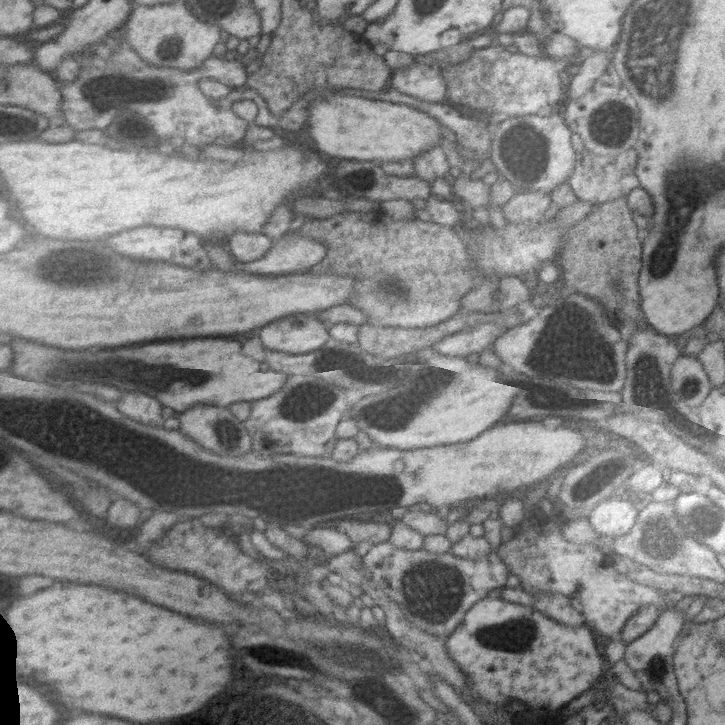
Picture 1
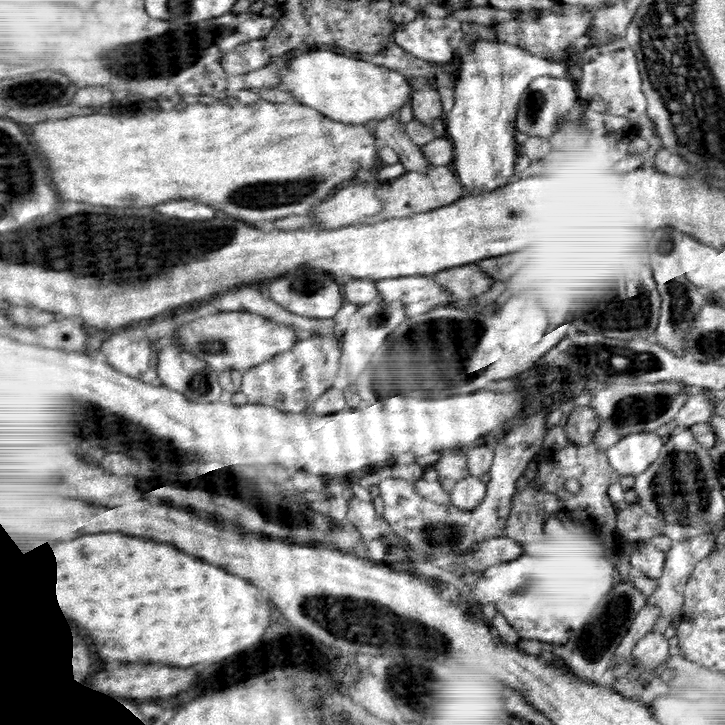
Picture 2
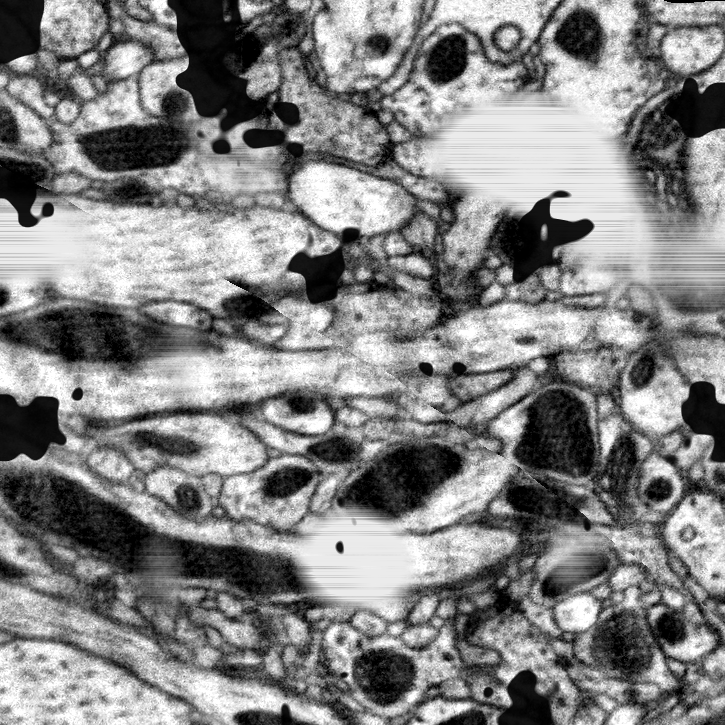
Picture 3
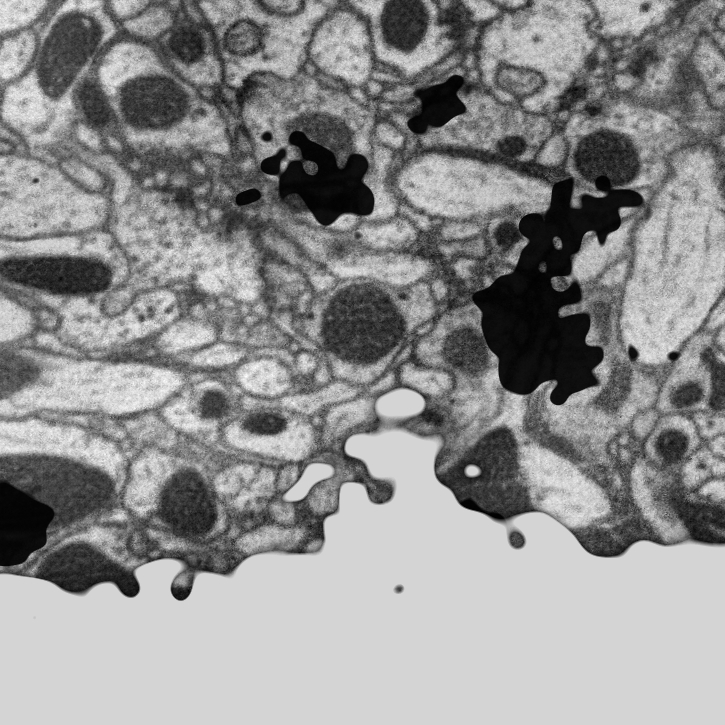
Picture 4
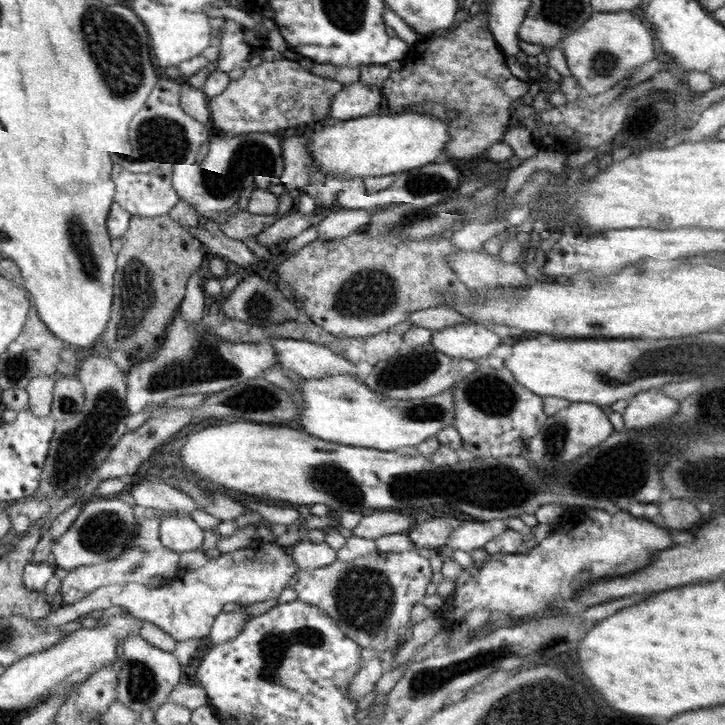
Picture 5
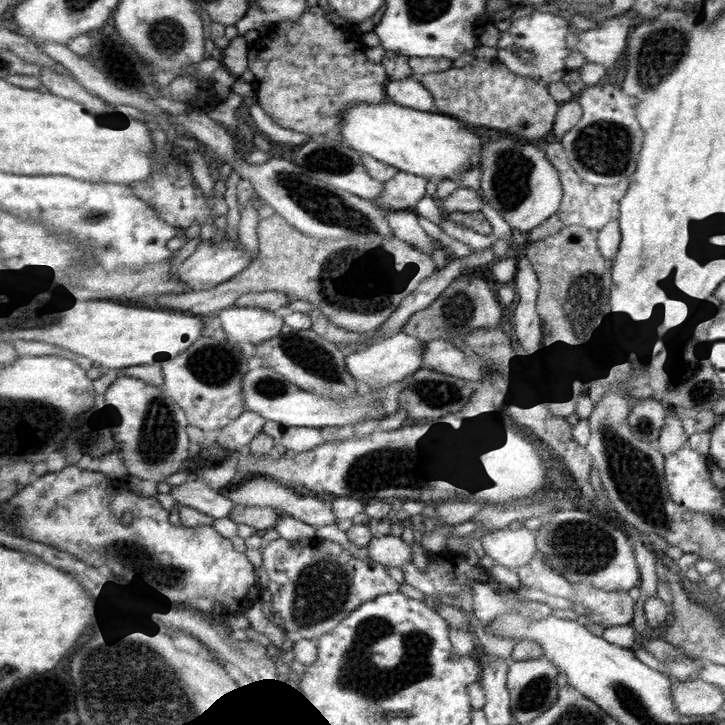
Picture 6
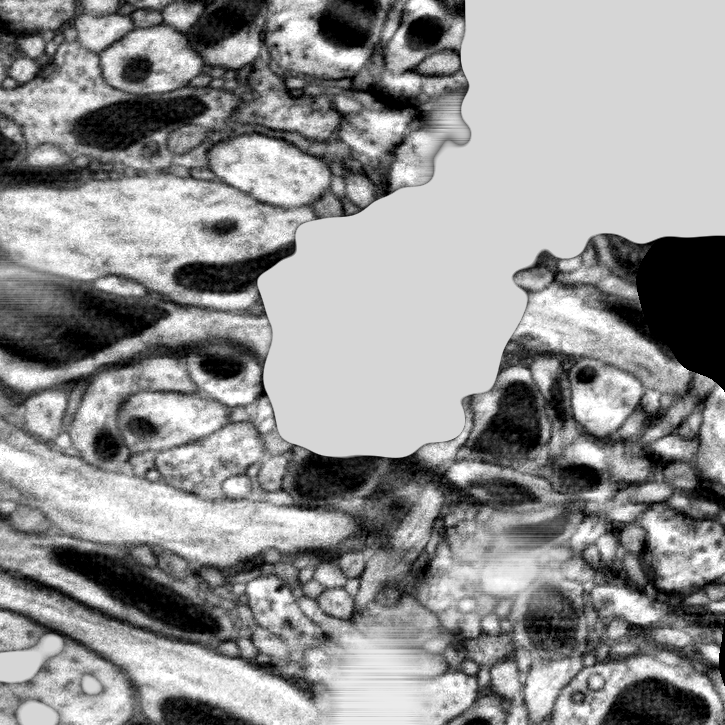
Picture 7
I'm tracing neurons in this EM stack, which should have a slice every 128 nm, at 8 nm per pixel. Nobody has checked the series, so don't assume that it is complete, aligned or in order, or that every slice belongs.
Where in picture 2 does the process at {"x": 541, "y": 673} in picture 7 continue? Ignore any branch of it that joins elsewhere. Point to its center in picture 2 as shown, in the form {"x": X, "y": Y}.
{"x": 682, "y": 558}

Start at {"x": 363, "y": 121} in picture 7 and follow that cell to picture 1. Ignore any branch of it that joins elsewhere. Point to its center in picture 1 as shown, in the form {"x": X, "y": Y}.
{"x": 424, "y": 82}

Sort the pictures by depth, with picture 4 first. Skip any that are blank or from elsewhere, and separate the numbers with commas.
4, 6, 5, 1, 3, 2, 7

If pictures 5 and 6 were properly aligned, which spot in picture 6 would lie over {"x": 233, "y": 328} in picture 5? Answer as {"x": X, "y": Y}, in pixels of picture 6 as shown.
{"x": 486, "y": 328}

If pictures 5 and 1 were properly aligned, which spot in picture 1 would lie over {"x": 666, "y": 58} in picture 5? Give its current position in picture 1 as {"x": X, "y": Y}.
{"x": 105, "y": 59}

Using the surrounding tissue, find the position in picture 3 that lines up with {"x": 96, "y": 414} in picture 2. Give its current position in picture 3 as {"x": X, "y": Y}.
{"x": 80, "y": 509}

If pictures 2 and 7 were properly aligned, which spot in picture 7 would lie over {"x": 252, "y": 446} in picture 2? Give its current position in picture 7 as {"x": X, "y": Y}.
{"x": 154, "y": 525}

